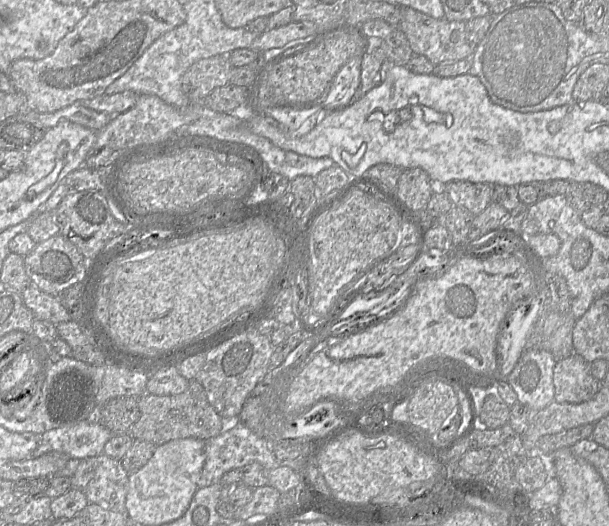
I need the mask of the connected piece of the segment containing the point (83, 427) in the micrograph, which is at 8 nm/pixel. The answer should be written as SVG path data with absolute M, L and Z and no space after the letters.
M81 421L70 427L49 430L33 452L37 458L50 452L66 454L70 459L83 460L103 453L105 444L113 433L96 421Z

